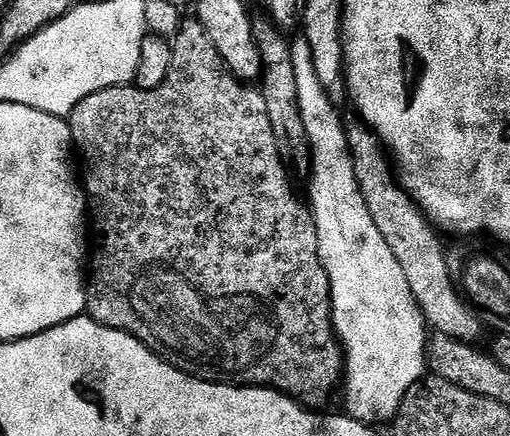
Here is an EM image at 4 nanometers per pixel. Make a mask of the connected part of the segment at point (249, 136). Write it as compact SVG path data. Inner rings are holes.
M195 17L185 18L180 24L179 31L171 40L172 44L172 64L170 73L158 85L149 91L143 91L141 87L135 85L125 85L122 87L107 87L90 97L83 99L79 105L74 108L71 115L67 116L68 127L72 131L72 146L75 154L84 162L84 175L82 171L82 188L84 194L88 197L88 213L90 216L90 270L86 275L86 286L88 289L88 310L87 314L96 323L104 327L109 327L115 331L125 331L127 335L133 335L139 343L144 343L155 351L161 357L171 357L172 366L177 367L179 371L187 371L188 374L196 379L204 379L207 383L231 383L233 387L268 387L271 391L280 391L284 395L299 401L303 406L309 409L320 409L324 402L332 395L335 387L339 388L342 383L342 376L346 370L346 360L344 357L344 348L336 337L336 328L332 326L332 286L330 277L320 260L320 250L318 249L318 233L314 225L309 204L303 198L296 196L296 191L292 188L294 184L293 176L287 167L284 166L284 159L280 155L280 146L276 144L274 129L270 125L270 113L266 113L266 101L255 86L245 85L241 80L229 71L228 66L222 61L218 49L210 41L206 29L200 20Z

